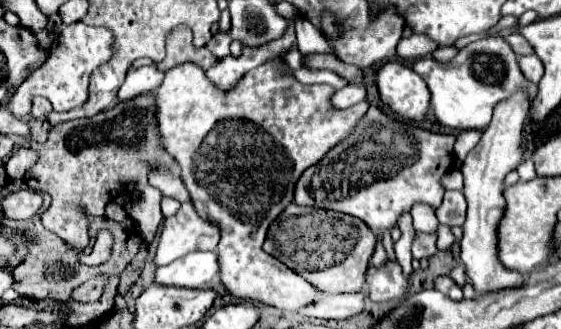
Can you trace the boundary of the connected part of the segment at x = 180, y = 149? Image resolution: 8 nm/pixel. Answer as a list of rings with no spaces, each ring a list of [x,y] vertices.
[[[273,59],[257,69],[251,69],[239,83],[233,93],[221,93],[213,89],[213,83],[207,81],[205,71],[193,63],[177,65],[167,71],[163,85],[155,95],[155,119],[161,145],[177,161],[181,169],[181,179],[189,191],[191,203],[199,217],[217,225],[221,229],[221,241],[217,245],[219,257],[219,275],[225,289],[245,301],[257,301],[271,305],[283,311],[297,311],[313,303],[323,293],[313,289],[309,281],[293,273],[275,257],[267,255],[261,245],[267,235],[271,221],[293,203],[293,185],[301,173],[321,161],[335,145],[345,141],[363,115],[369,109],[367,101],[361,101],[349,109],[335,109],[331,97],[335,89],[331,85],[301,85],[291,75],[279,73],[279,59]]]

